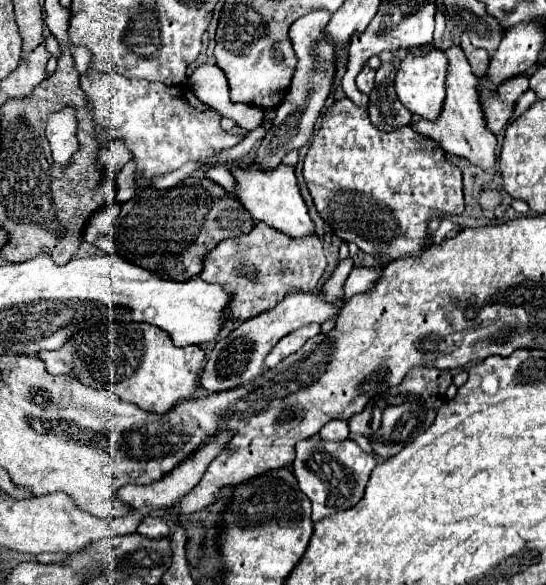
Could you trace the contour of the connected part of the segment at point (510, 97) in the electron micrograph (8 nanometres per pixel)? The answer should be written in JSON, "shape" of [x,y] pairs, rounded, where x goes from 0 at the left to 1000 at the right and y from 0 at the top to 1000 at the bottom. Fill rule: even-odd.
{"shape":[[[949,128],[930,135],[923,145],[894,145],[886,135],[879,135],[875,152],[886,193],[894,200],[894,221],[912,231],[916,224],[923,224],[930,203],[938,200],[949,166],[967,152],[967,132]]]}

